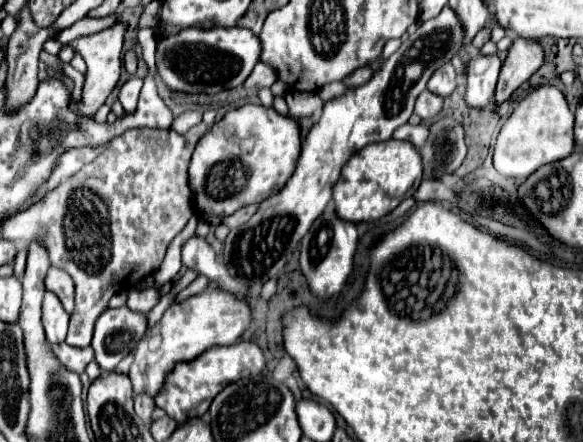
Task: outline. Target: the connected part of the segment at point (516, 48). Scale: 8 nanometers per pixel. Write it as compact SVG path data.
M515 38L499 74L499 82L493 98L493 106L495 106L493 112L499 112L501 104L507 102L511 94L525 80L529 80L533 72L541 68L541 64L543 64L543 48L539 46L539 42Z

